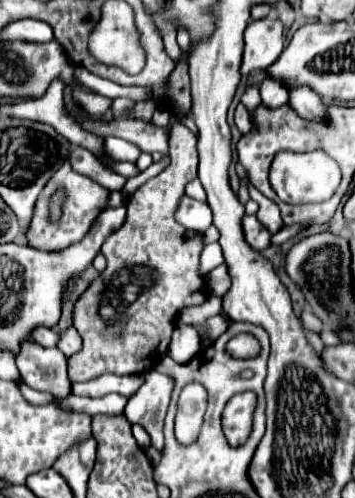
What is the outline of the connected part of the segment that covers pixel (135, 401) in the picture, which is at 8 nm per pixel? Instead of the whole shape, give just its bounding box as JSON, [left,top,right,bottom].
[124,370,172,450]

